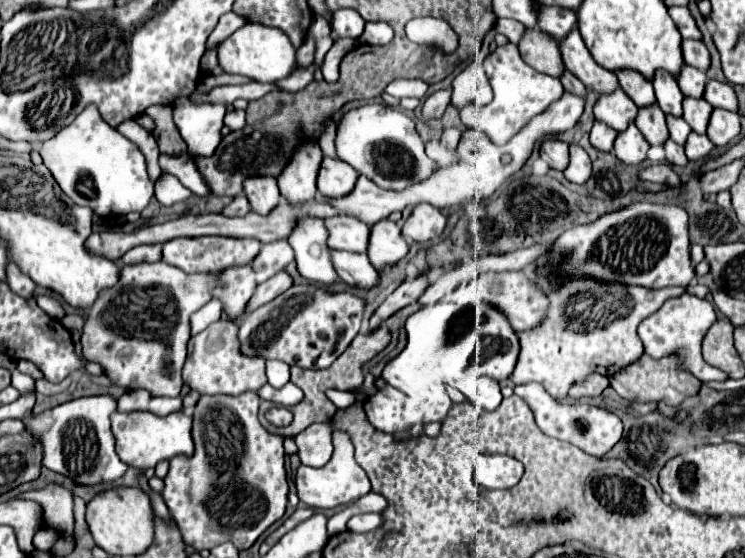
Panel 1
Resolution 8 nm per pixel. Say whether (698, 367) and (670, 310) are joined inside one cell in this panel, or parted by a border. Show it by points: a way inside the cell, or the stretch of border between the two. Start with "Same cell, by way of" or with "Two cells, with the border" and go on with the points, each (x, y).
Same cell, by way of (687, 336)

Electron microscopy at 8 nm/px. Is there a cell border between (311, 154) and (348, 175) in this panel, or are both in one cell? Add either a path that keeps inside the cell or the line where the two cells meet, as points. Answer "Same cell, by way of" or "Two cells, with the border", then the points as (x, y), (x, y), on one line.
Two cells, with the border (319, 195), (317, 187), (317, 177), (318, 170), (321, 166), (324, 156)

